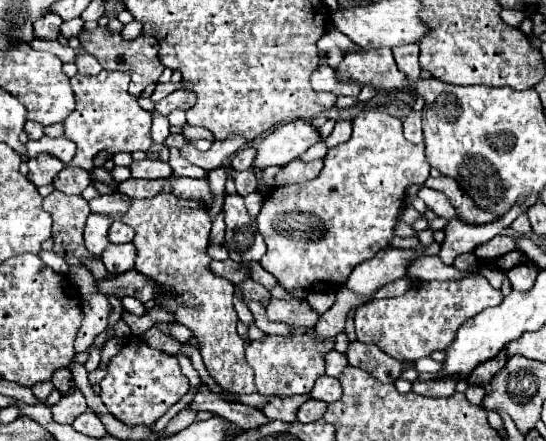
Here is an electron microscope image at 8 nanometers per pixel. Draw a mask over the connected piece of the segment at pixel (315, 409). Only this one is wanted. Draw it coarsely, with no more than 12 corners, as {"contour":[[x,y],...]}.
{"contour":[[309,400],[299,408],[297,420],[307,424],[323,418],[327,404]]}

